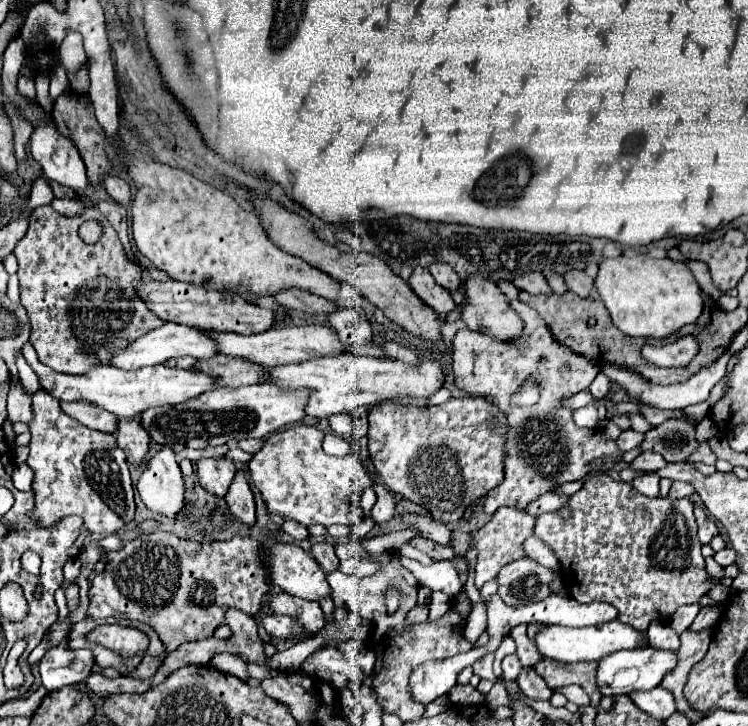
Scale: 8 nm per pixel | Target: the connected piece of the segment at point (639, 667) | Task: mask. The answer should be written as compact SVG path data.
M636 648L636 650L622 650L612 652L610 656L598 660L596 682L602 696L620 696L630 694L632 690L652 690L660 684L660 680L676 668L676 654L656 650L656 648Z

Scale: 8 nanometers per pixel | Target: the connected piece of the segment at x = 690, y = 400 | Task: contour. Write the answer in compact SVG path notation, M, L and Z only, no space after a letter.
M726 350L722 360L716 360L710 368L700 370L698 374L694 374L690 380L686 380L682 384L670 384L670 386L654 386L648 380L644 380L642 376L638 376L634 370L626 368L626 366L618 366L618 364L602 364L600 372L606 374L612 382L618 382L630 398L634 398L636 402L640 402L644 406L652 406L652 408L658 408L658 410L682 410L686 406L704 402L704 396L710 394L710 390L724 377L729 360L730 354Z

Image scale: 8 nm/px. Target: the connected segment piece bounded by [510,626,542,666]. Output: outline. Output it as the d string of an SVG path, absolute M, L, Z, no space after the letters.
M516 626L516 628L510 632L510 636L512 636L514 642L516 642L516 654L518 654L522 666L536 666L536 664L542 660L542 656L540 656L540 652L536 650L534 642L526 636L526 626Z

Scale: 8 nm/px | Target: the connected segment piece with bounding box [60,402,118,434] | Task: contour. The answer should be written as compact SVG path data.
M60 402L62 410L76 418L80 424L88 426L88 428L94 428L94 430L100 430L100 432L110 432L110 434L116 434L116 428L118 428L118 418L110 412L104 412L100 408L96 408L94 404L86 404L86 402Z

